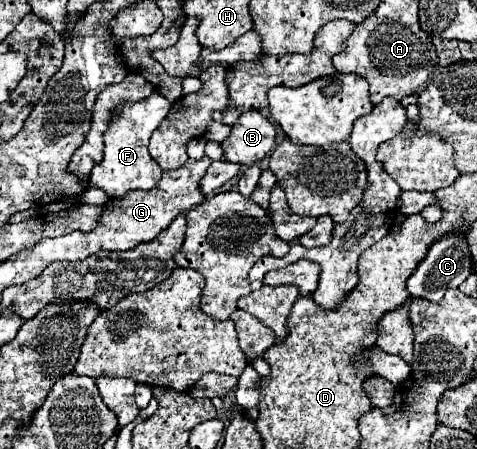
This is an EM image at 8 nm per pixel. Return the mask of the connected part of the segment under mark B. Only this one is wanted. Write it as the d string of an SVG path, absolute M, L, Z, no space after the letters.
M248 110L236 120L232 132L222 142L224 160L252 166L274 148L274 138L272 122L258 110Z

